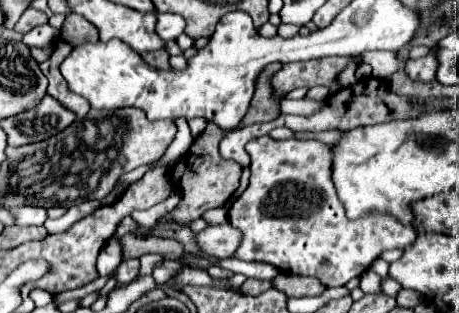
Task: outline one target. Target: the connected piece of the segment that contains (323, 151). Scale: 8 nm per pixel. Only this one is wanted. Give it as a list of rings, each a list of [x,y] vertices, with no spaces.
[[[261,136],[247,144],[247,152],[251,156],[251,182],[247,190],[233,202],[227,214],[229,224],[241,232],[241,244],[235,252],[237,260],[267,262],[281,272],[315,276],[323,286],[345,286],[351,278],[361,276],[373,264],[373,260],[381,256],[381,252],[391,248],[407,248],[415,242],[415,230],[401,224],[395,216],[374,211],[354,221],[345,216],[343,204],[333,198],[335,188],[331,182],[331,148],[327,144],[317,140],[273,140],[269,136]]]

